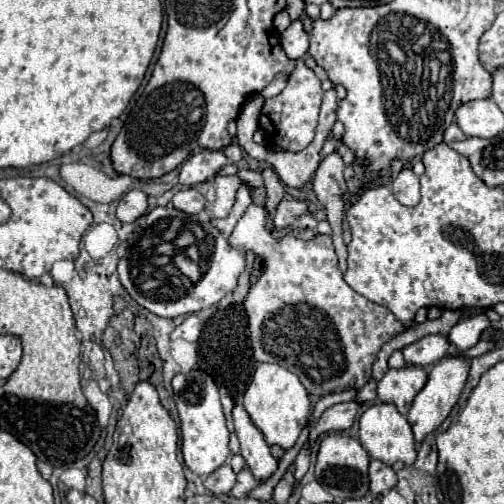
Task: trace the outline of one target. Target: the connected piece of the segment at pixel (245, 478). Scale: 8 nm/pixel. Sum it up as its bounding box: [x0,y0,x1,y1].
[230,470,262,498]

